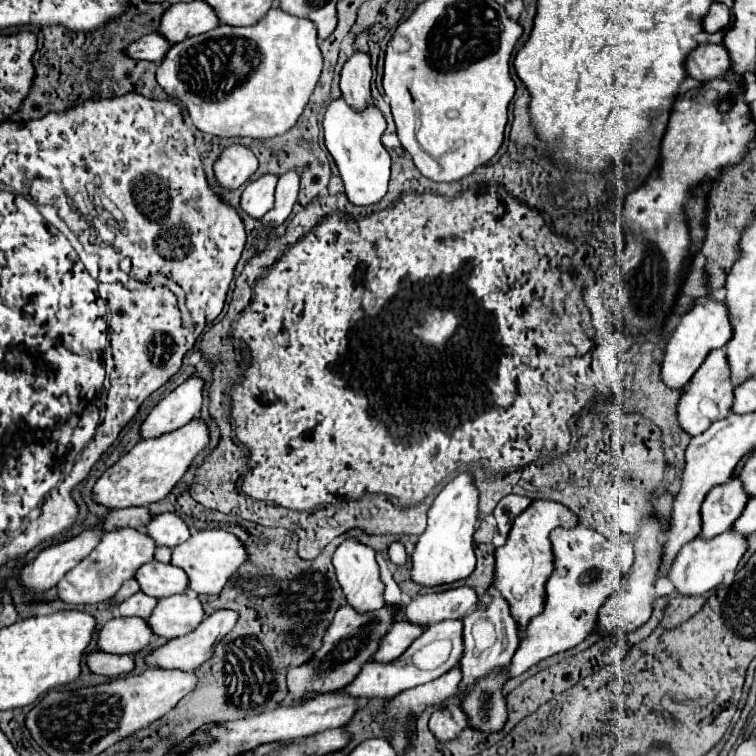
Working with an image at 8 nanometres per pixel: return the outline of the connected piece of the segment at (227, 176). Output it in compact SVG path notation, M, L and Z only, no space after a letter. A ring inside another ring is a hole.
M229 146L223 150L221 158L213 164L215 180L225 190L237 190L245 184L257 170L257 158L245 146Z

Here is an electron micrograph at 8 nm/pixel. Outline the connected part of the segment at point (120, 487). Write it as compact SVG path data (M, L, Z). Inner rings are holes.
M195 416L185 426L161 434L157 438L141 440L129 454L125 454L117 464L113 464L97 480L93 494L95 500L109 508L129 508L129 506L149 506L165 498L171 488L185 476L193 460L209 446L209 426L201 416Z

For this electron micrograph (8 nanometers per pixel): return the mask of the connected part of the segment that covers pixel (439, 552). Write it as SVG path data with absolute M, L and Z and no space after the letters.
M461 472L453 478L433 500L429 508L427 530L419 536L415 544L415 552L411 556L413 570L411 578L423 586L449 584L455 580L467 578L475 570L475 554L473 554L473 534L479 514L479 490L475 486L473 472Z

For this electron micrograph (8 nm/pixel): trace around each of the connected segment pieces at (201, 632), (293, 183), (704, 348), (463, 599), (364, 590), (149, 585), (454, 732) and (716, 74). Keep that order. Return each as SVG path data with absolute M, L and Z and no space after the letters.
M217 610L215 614L207 616L201 626L197 626L197 630L193 630L191 634L185 634L181 638L173 638L169 640L165 646L157 648L153 654L147 656L147 664L157 666L157 668L179 668L179 670L197 670L203 662L207 662L213 656L213 650L217 646L217 642L221 642L221 638L237 624L239 620L239 612L235 610Z
M287 172L285 176L281 176L275 188L275 206L261 218L261 222L273 228L281 226L291 214L291 208L297 200L297 192L299 192L299 174Z
M711 300L707 304L693 306L687 314L683 314L681 324L677 326L677 330L673 332L667 344L667 354L661 364L661 380L665 382L665 386L673 390L685 390L691 376L697 372L701 362L707 358L707 354L715 348L725 346L731 336L733 336L733 330L731 330L731 322L723 302Z
M471 586L449 588L445 592L419 594L407 606L407 620L417 624L435 624L449 618L463 618L477 604L477 592Z
M347 538L333 552L333 566L335 566L337 580L343 588L343 594L355 610L367 612L367 610L377 610L385 604L383 582L379 578L379 566L377 566L377 560L375 560L375 550L371 546L361 544L357 538Z
M157 560L147 562L147 566L141 566L135 578L141 584L141 590L155 598L183 594L189 588L189 576L185 574L185 570L179 570L173 564L163 564Z
M449 704L449 706L441 706L433 712L431 720L429 720L429 730L437 736L437 740L441 742L451 742L455 740L465 728L469 726L469 716L465 714L465 710L457 704Z
M699 44L689 54L689 60L685 60L687 74L697 78L701 84L707 84L715 78L725 78L729 74L729 66L729 52L717 44Z

